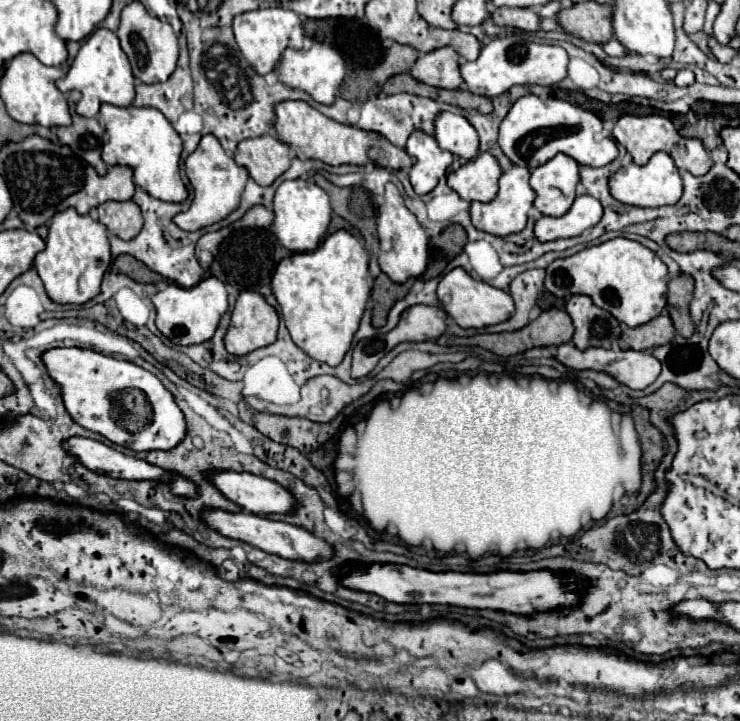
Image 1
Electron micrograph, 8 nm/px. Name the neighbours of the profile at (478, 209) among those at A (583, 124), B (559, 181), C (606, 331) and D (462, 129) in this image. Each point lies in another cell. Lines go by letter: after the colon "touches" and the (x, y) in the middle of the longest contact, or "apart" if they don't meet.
A: touches (522, 165)
B: touches (531, 188)
C: apart
D: apart

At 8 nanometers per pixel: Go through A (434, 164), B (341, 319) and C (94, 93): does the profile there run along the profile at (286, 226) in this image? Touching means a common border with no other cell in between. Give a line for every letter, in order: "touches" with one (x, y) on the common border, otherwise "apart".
A: apart
B: touches (314, 249)
C: apart

